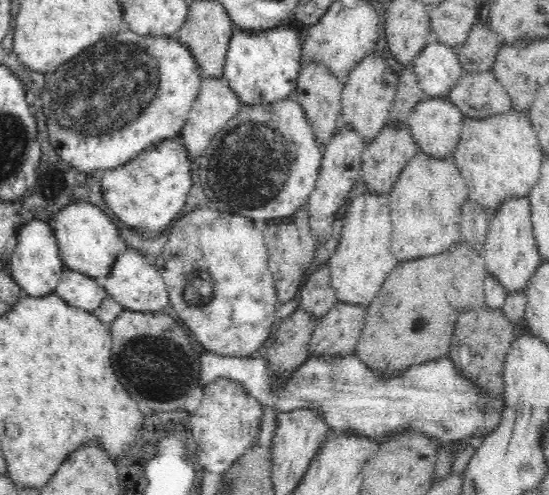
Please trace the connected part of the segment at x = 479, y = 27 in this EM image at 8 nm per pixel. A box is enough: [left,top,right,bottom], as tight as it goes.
[454,16,504,73]

